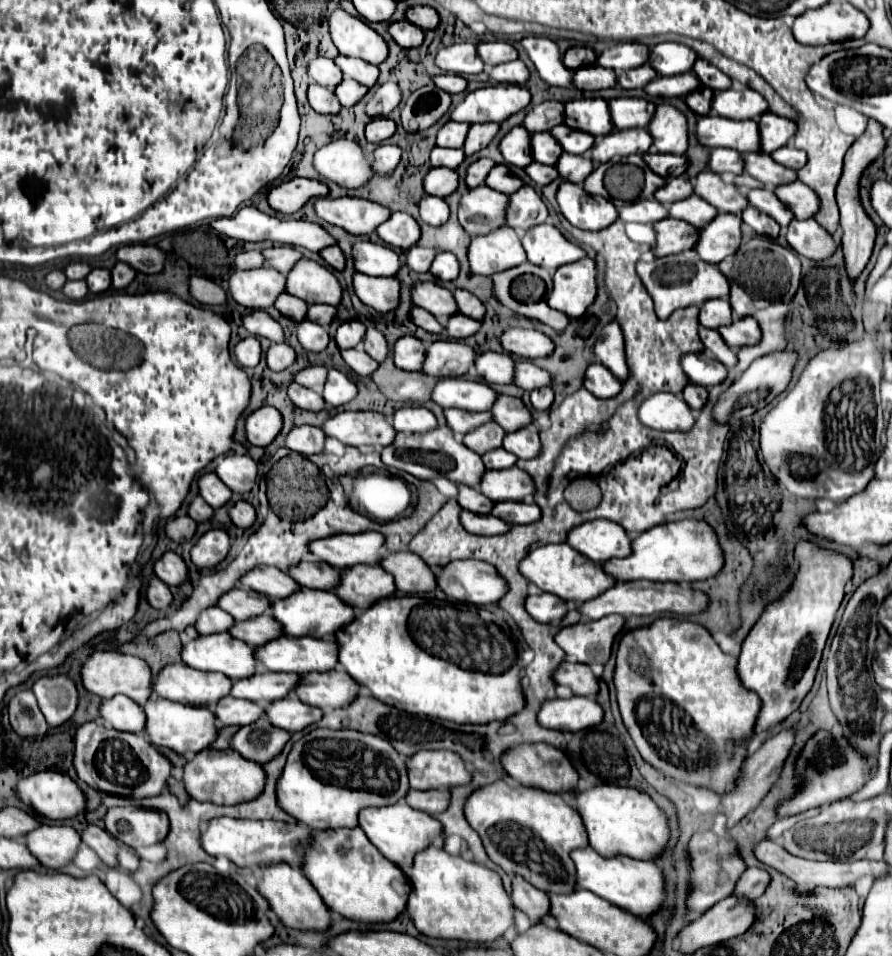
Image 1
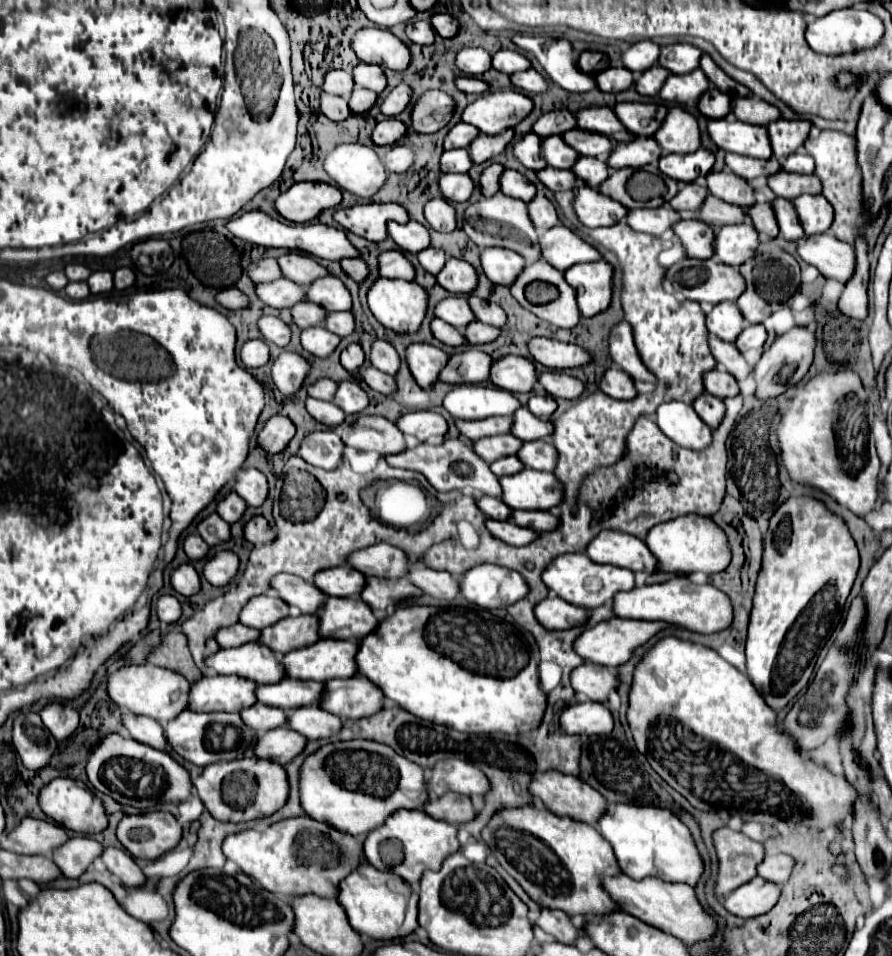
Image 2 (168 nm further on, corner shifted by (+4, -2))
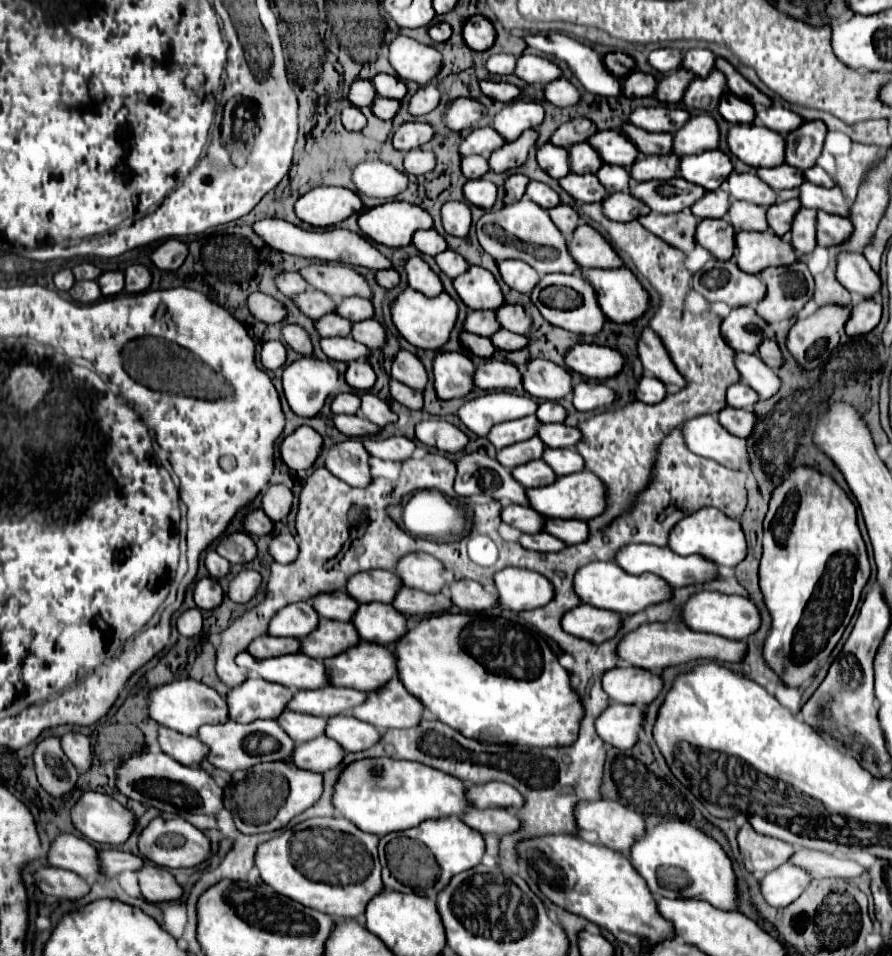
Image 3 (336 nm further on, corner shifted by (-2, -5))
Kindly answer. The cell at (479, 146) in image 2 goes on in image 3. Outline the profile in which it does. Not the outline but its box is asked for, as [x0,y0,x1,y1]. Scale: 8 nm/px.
[489,130,539,172]

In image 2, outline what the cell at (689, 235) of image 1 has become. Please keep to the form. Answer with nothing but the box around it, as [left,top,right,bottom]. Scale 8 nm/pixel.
[673,219,713,259]

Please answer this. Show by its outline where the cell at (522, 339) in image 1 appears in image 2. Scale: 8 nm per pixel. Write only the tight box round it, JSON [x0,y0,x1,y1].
[529,337,589,369]

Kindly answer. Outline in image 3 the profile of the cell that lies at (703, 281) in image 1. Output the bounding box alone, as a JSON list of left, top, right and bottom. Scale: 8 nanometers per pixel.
[699,258,765,308]

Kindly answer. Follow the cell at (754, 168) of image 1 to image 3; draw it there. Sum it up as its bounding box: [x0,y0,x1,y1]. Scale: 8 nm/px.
[799,182,849,218]

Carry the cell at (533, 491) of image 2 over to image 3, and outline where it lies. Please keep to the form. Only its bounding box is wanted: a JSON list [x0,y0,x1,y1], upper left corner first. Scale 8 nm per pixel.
[527,472,607,520]

